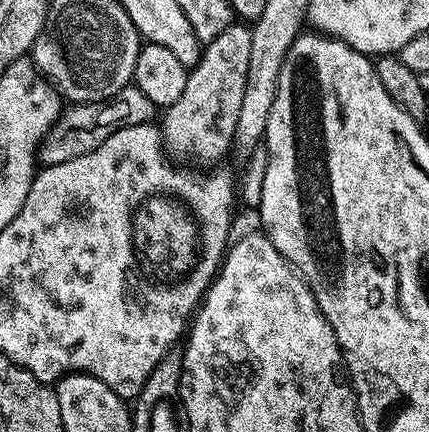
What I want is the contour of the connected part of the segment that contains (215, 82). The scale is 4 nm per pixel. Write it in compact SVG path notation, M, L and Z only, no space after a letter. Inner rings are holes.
M234 21L214 41L210 41L203 48L200 59L195 67L188 72L186 89L182 89L182 97L174 101L162 115L162 122L168 126L168 134L182 149L188 149L194 157L201 161L217 161L228 149L234 145L238 113L242 109L242 97L248 88L248 74L250 73L250 43L252 41L252 28L243 22Z

